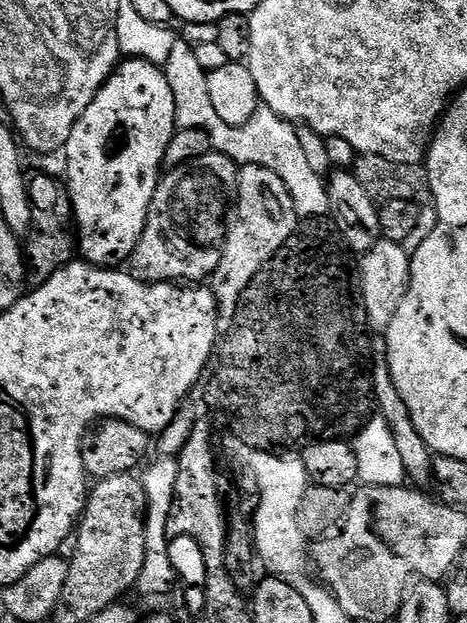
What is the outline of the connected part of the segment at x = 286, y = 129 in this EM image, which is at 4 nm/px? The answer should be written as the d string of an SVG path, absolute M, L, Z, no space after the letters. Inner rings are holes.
M185 38L178 39L171 50L171 58L163 66L167 82L171 86L171 94L175 94L175 118L178 129L201 128L212 140L213 149L231 158L239 166L254 164L267 170L275 170L279 178L283 178L283 186L291 194L295 202L295 210L301 218L325 218L330 215L328 190L326 181L319 173L311 170L306 155L299 144L297 129L288 120L282 120L270 108L259 106L241 127L229 126L211 106L211 94L207 94L207 78L209 73L199 66L199 58L195 58L195 47L188 44Z

